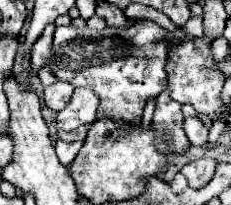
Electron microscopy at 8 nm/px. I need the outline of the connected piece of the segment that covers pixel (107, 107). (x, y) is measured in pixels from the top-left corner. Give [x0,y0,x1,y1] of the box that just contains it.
[47,20,191,124]

